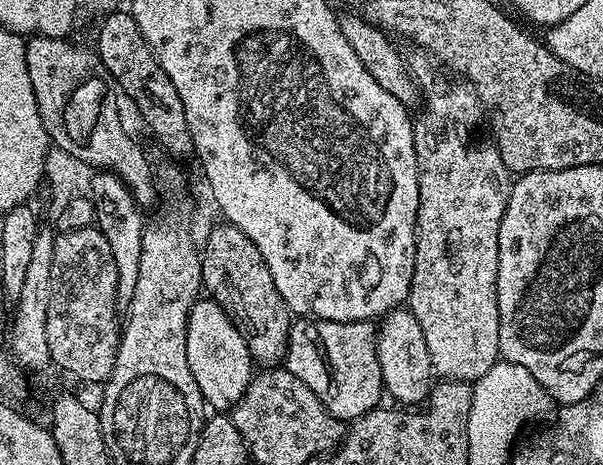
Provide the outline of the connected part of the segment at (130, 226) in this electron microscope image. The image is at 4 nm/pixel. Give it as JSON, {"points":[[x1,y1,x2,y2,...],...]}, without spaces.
{"points":[[97,170,89,180,87,195,93,200,95,226,107,238,111,246,111,255,115,258,117,271,117,307,128,309,135,294,135,282,139,282,139,254,143,254,143,234,147,227,146,213,137,204,131,190,111,170]]}

